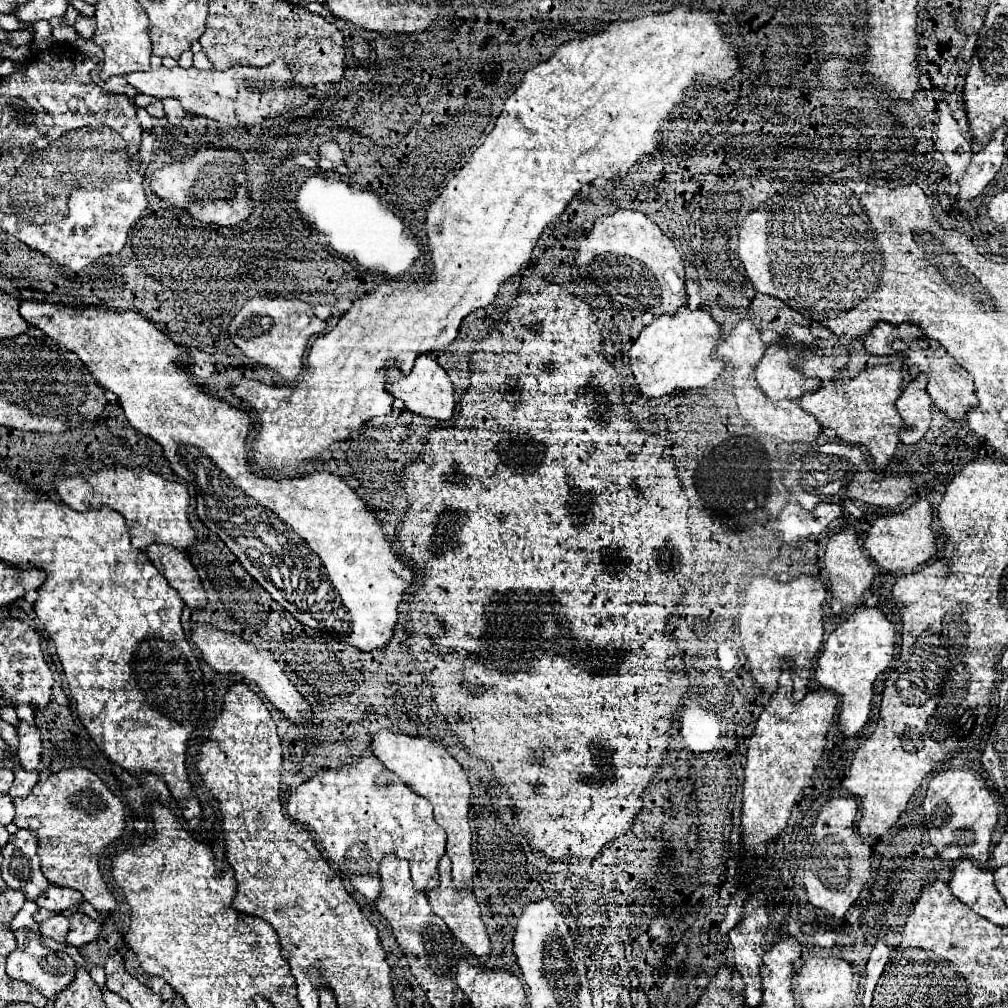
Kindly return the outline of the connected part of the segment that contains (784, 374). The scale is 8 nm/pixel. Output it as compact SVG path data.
M767 349L763 357L771 357L771 361L759 361L759 367L755 369L757 383L761 383L763 393L771 401L781 399L799 399L807 391L819 389L819 383L815 379L805 379L801 373L795 373L787 361L791 357L797 357L799 353L791 353L791 349Z

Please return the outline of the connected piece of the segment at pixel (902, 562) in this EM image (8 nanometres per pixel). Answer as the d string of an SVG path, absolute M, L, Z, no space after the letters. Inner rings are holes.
M917 499L903 513L883 515L875 519L867 533L865 549L887 571L911 571L917 569L921 563L931 561L937 555L937 543L933 527L925 525L925 499Z

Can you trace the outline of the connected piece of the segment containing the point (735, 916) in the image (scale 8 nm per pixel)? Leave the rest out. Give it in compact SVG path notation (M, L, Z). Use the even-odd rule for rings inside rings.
M737 891L733 901L731 901L731 905L727 907L727 915L725 917L725 921L721 923L721 933L723 933L725 936L728 935L729 931L736 926L743 915L741 907L739 907L739 905L733 905L733 903L737 903Z

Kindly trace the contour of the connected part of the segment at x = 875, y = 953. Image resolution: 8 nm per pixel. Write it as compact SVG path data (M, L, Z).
M879 938L867 962L867 985L871 985L871 989L879 989L879 977L883 974L888 960L889 947Z

